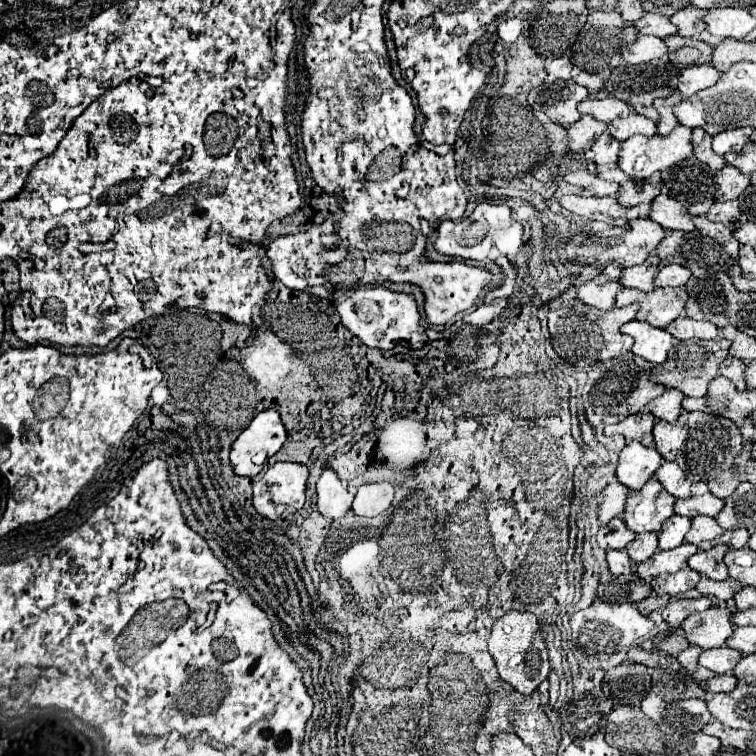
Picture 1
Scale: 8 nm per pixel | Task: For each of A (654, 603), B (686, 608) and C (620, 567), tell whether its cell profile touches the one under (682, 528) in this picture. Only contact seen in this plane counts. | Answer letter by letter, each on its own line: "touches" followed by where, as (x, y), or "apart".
A: apart
B: apart
C: apart

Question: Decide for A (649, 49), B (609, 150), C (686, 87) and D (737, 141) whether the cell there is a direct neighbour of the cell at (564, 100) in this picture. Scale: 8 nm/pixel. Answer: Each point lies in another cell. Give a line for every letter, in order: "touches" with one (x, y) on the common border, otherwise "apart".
A: apart
B: apart
C: apart
D: apart

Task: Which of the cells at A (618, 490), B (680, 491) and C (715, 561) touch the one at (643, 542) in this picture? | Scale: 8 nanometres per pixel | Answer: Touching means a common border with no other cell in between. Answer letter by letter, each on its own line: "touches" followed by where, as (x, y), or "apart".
A: apart
B: apart
C: apart

